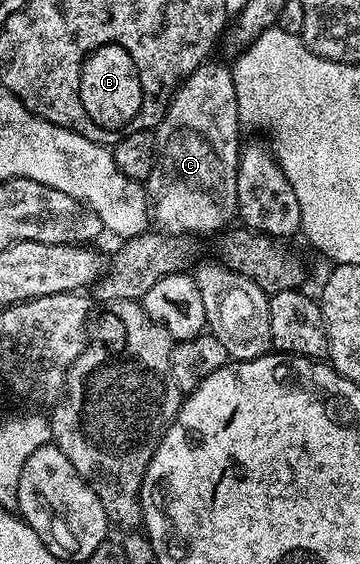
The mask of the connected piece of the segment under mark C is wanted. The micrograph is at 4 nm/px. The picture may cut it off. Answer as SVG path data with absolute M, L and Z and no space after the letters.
M208 60L179 83L164 118L153 130L155 163L145 180L149 214L164 234L218 235L236 217L237 168L241 153L237 96L231 66Z

